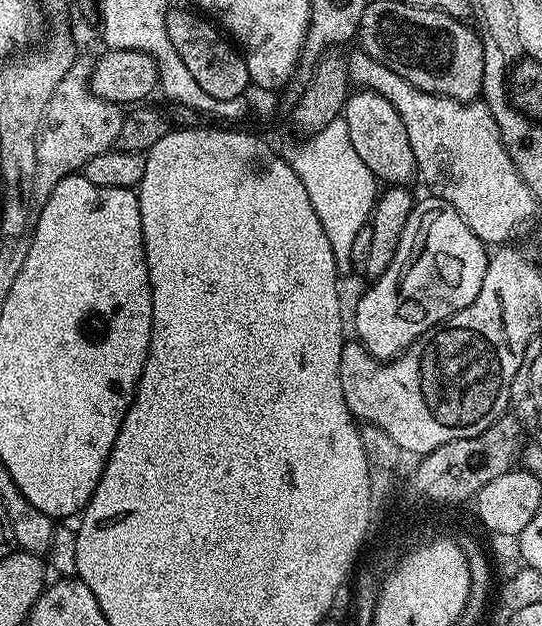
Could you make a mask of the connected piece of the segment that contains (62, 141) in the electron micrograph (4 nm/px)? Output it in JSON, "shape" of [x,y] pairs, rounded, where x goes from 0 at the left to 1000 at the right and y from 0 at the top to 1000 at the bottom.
{"shape":[[[142,88],[129,112],[122,112],[122,125],[114,125],[100,150],[92,150],[81,196],[74,200],[74,219],[66,222],[70,272],[63,278],[59,310],[68,321],[89,319],[92,310],[100,310],[100,297],[107,297],[114,284],[146,276],[166,252],[208,241],[225,208],[231,174],[172,150],[166,139],[172,107],[172,91]]]}

